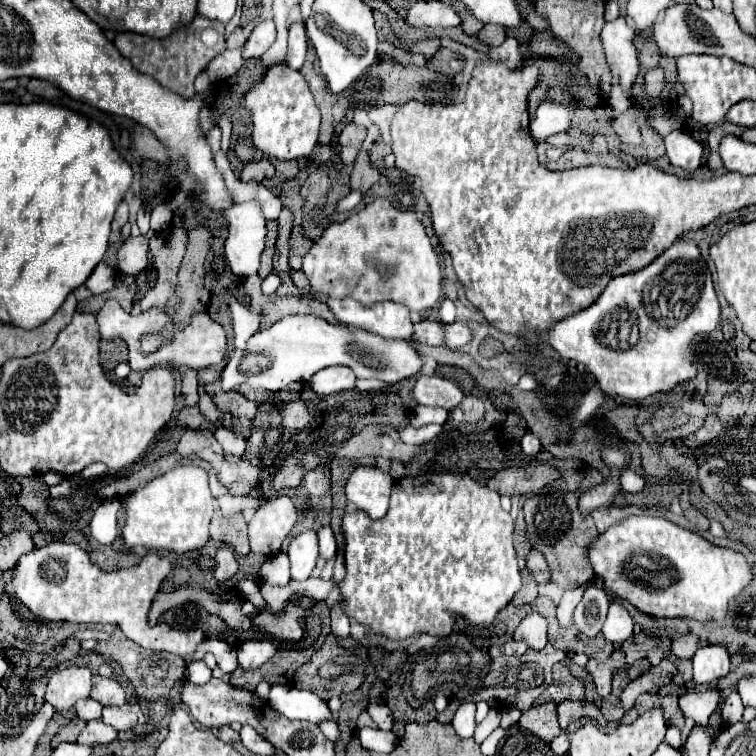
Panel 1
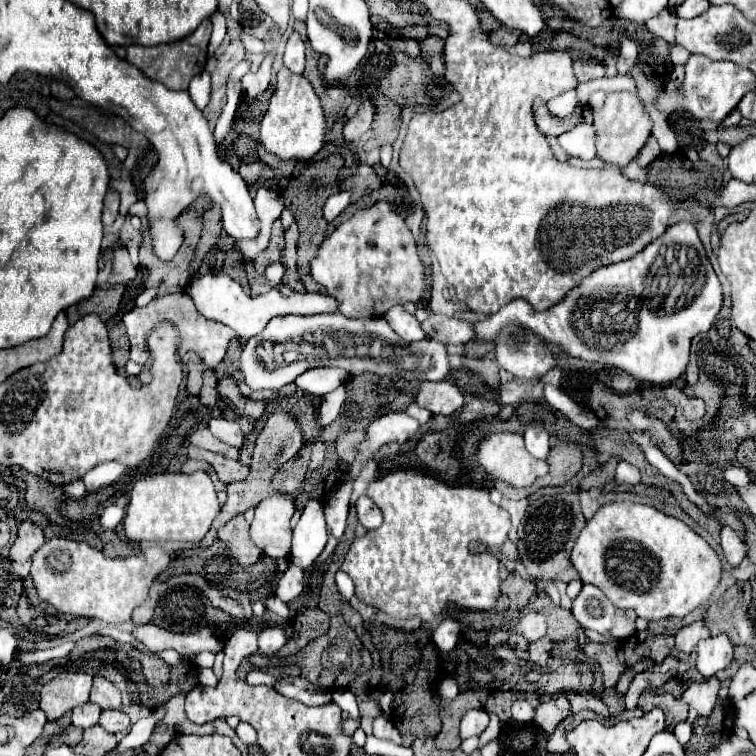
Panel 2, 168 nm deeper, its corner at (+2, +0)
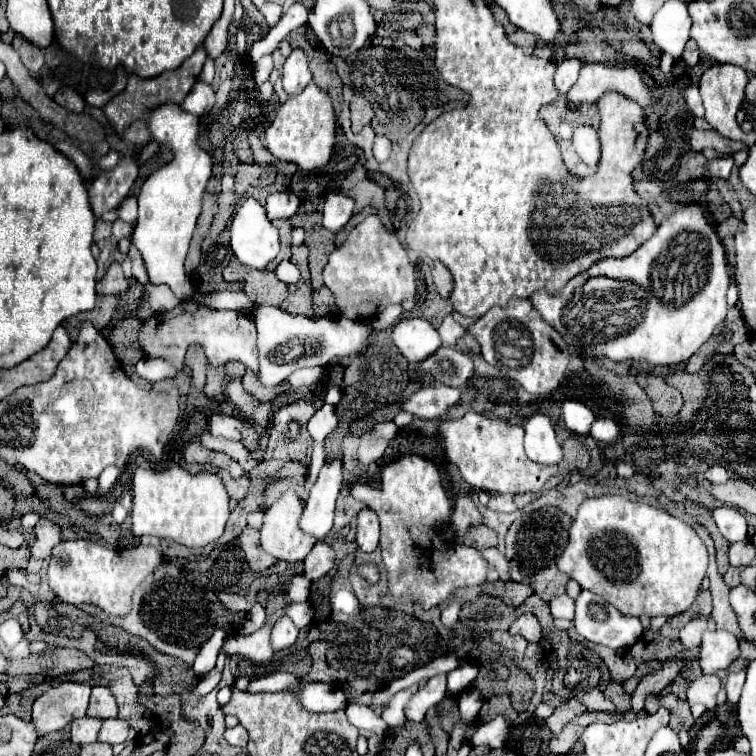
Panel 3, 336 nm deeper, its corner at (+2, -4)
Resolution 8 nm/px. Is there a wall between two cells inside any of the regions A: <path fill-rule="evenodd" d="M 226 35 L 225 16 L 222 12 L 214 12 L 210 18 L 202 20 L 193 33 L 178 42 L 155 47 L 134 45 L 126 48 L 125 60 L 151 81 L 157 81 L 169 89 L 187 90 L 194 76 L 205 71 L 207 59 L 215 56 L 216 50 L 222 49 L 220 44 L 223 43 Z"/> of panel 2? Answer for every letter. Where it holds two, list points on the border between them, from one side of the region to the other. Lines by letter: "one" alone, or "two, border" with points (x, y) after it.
A: two, border (210, 18), (212, 29), (206, 49), (209, 56)

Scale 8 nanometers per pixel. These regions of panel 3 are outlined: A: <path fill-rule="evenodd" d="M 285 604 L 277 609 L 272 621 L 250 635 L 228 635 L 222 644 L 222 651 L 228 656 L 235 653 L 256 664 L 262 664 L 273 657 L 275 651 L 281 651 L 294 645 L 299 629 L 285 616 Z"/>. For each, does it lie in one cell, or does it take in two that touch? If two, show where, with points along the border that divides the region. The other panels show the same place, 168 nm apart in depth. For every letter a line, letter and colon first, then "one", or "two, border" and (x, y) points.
A: two, border (283, 616), (280, 616), (270, 629), (269, 643), (274, 651)

